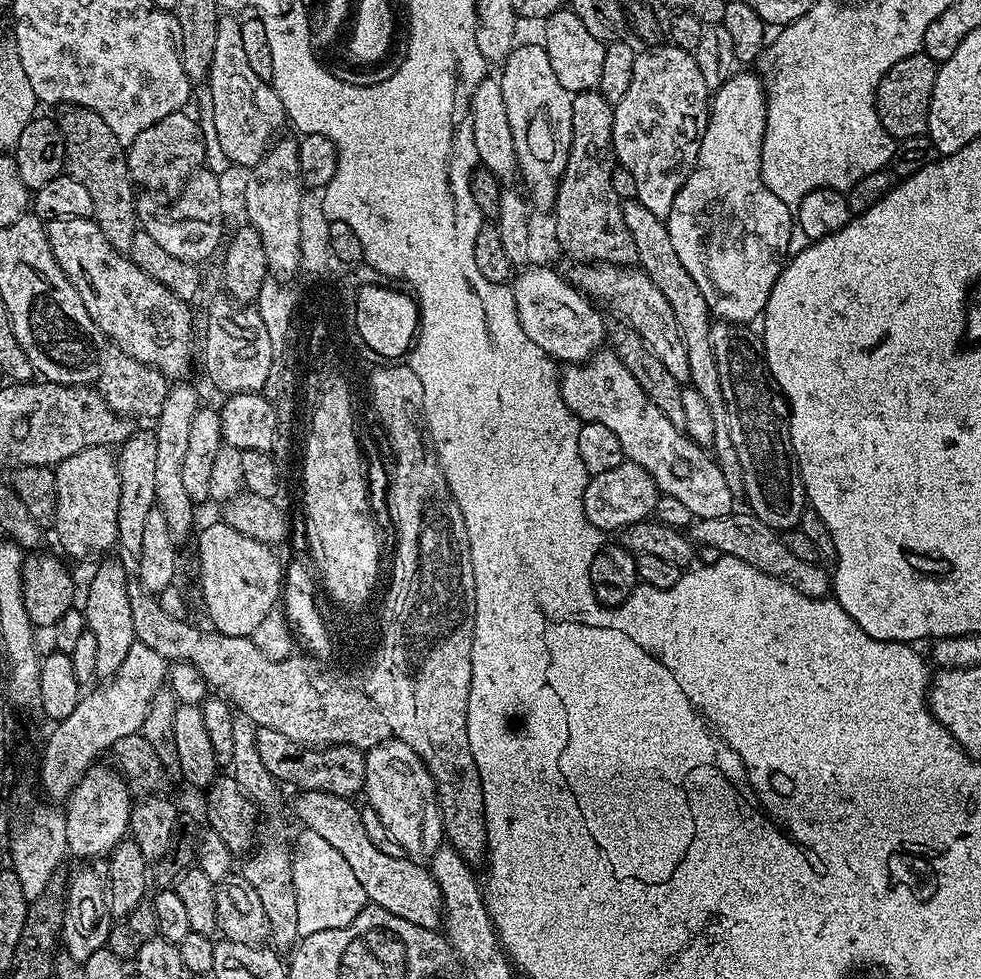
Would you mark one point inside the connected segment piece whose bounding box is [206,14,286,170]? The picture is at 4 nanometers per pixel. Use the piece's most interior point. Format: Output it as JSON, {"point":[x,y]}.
{"point":[247,111]}

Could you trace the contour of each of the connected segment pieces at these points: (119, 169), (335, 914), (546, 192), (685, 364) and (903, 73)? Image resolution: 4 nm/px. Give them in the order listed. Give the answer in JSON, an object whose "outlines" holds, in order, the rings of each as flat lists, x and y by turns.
{"outlines":[[[68,106,61,112,64,113,58,116,58,123,64,139,64,166,67,175,78,178,78,182,86,186,90,202,94,202,91,219,95,220,102,234,106,234,106,242,110,242,110,246,114,246,118,252,127,253,130,242,134,242,134,234,138,231,138,216,136,220,137,189,133,185,132,175,128,169,125,145,120,144,118,138,114,138,114,130,110,130,110,126,102,122,100,115,89,108]],[[304,828,301,836,294,840,294,894,298,904,298,937,318,934,318,930,338,930,354,918,369,903,368,896,354,878,354,870,346,863,346,858,322,838,322,834,314,834,314,830]],[[517,43,500,69,498,79,502,98,506,98,510,134,514,134,519,179,524,179,528,187,526,196,533,209,555,209,556,187,566,170,572,145,572,96,558,82,543,43]],[[586,262,572,267,574,268,570,274,568,273,569,281,585,295,591,296,601,305,606,304,618,314,621,321,627,322,627,325,639,334,670,375,681,384,685,383,689,376,689,362,681,331,678,330,670,302,663,297,662,290,650,281,649,276,636,268,617,268,615,265,608,264]],[[922,50,896,62,883,76,875,94,875,108,883,128,896,141,923,135,928,129,930,98,933,96,937,61]]]}

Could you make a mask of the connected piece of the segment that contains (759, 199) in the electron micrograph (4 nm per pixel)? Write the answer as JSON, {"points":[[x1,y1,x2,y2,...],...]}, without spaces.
{"points":[[752,70,740,71,733,74,721,88,715,89,711,93,708,105,708,123,704,125,704,133,700,135,696,169,692,171,690,178,686,178,682,190,678,190,678,198,674,198,674,206,670,206,670,214,666,217,666,223,670,242,674,242,674,250,678,254,678,262,682,262,682,266,690,274,690,278,694,278,694,282,698,282,698,290,702,290,702,298,706,298,708,311,721,321,747,325,752,322,748,320,754,319,755,316,757,319,763,313,766,302,770,298,770,290,780,276,782,267,780,255,787,250,788,243,792,240,792,232,794,236,794,212,789,204,778,198,778,194,774,194,766,187,760,176,760,155,762,154,762,142,766,130,766,110,768,109,765,81,761,77,759,80,754,73,748,72]]}

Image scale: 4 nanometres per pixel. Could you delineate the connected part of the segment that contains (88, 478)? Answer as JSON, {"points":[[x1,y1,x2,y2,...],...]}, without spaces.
{"points":[[107,447,84,449,54,468,56,474,56,518,54,529,64,552,76,560,103,557,117,547,118,470,116,456]]}

